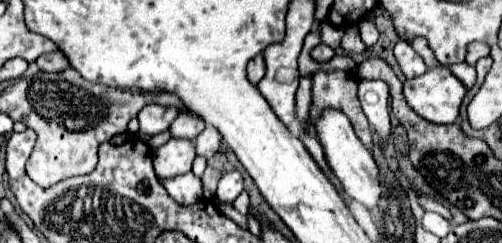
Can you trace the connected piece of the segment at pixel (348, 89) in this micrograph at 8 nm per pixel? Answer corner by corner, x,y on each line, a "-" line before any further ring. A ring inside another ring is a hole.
337,69
317,71
313,75
309,129
313,129
313,117
317,117
321,109
341,109
349,117
357,137
373,151
373,133
357,97
357,79
351,73

